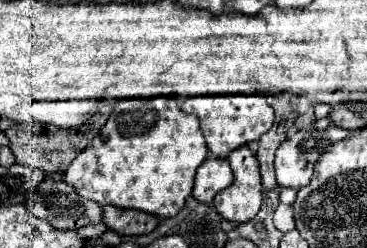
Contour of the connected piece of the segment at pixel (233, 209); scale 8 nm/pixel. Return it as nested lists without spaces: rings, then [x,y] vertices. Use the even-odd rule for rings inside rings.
[[[246,146],[246,148],[238,148],[238,152],[230,152],[228,162],[234,172],[234,182],[222,192],[218,192],[212,204],[224,220],[242,224],[252,220],[262,204],[258,160]]]

